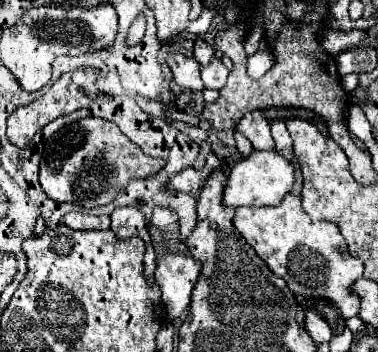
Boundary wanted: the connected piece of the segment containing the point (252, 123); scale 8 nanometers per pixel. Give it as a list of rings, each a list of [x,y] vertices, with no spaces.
[[[260,110],[246,113],[240,120],[236,129],[248,137],[252,147],[260,150],[274,149],[274,139],[271,135],[271,122]]]

